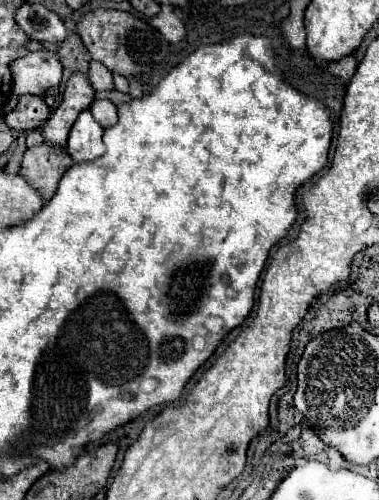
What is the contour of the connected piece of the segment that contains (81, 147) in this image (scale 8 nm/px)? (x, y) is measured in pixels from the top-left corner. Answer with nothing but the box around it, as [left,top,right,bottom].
[66,110,104,162]

